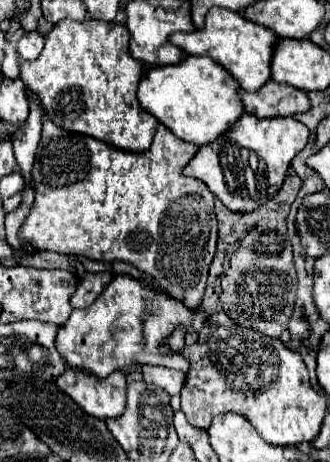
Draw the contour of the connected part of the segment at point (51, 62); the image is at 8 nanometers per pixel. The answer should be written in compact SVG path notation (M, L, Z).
M61 20L59 24L53 26L53 30L45 36L45 48L39 56L39 60L19 60L17 56L17 64L19 64L19 78L21 82L31 88L43 102L45 110L47 110L47 116L53 120L53 124L59 124L63 130L69 130L69 132L81 132L81 134L87 134L87 136L93 136L97 140L103 140L115 148L123 148L123 150L129 150L129 152L145 152L147 146L151 146L151 140L155 136L155 130L159 126L159 122L149 114L149 112L143 112L143 108L139 108L139 100L135 96L137 92L137 86L139 86L139 80L143 78L143 62L141 60L135 60L131 54L129 54L129 44L131 40L131 34L127 32L127 26L125 24L115 24L115 22L105 22L105 20L83 20L83 22L73 22L73 20Z

